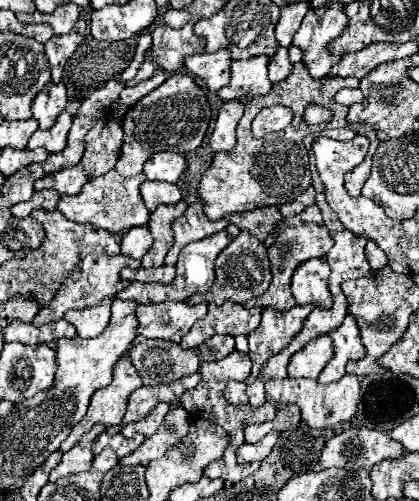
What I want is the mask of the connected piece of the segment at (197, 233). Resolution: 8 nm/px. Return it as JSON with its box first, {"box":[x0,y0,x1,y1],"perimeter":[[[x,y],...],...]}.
{"box":[166,201,228,265],"perimeter":[[[202,201],[192,203],[186,213],[182,217],[178,217],[172,223],[174,229],[174,245],[166,255],[166,265],[176,265],[178,253],[192,241],[200,241],[208,235],[214,235],[218,231],[222,231],[228,225],[226,219],[218,219],[218,221],[210,221],[206,217],[206,213],[202,211]]]}

